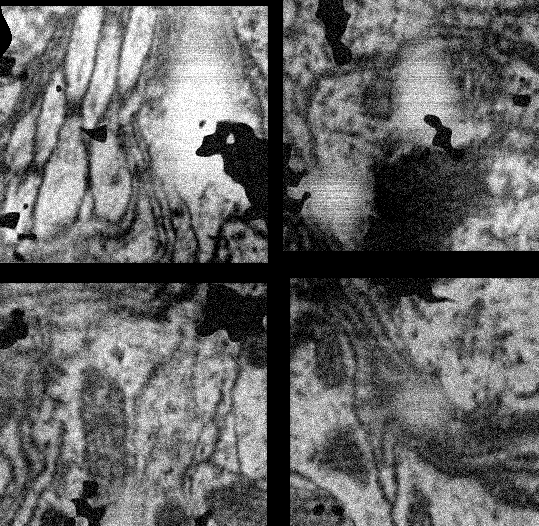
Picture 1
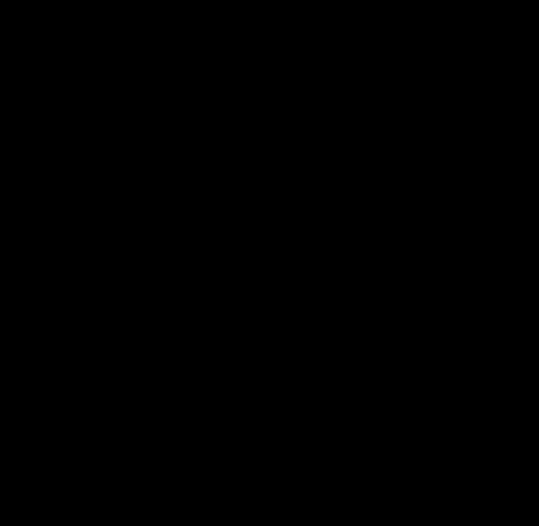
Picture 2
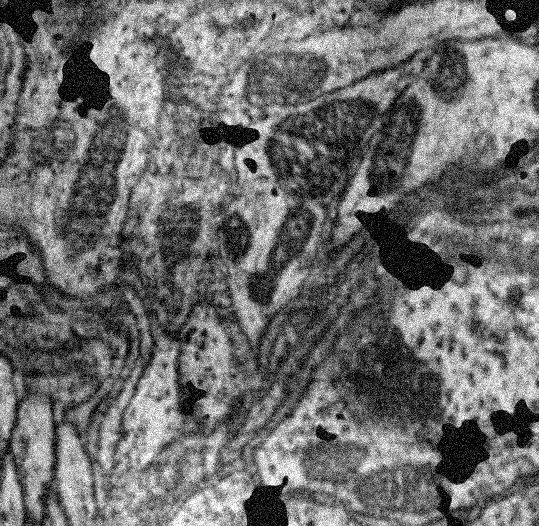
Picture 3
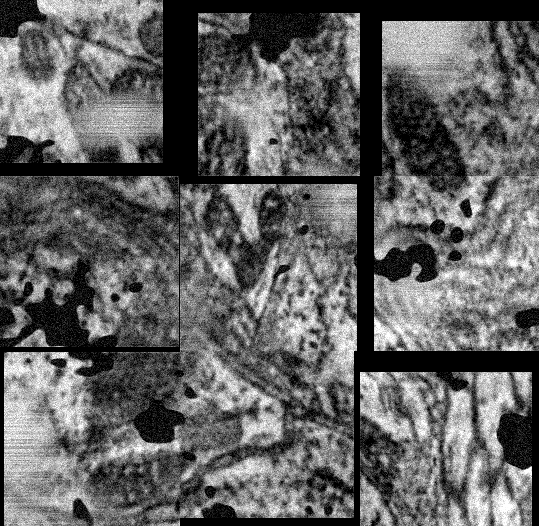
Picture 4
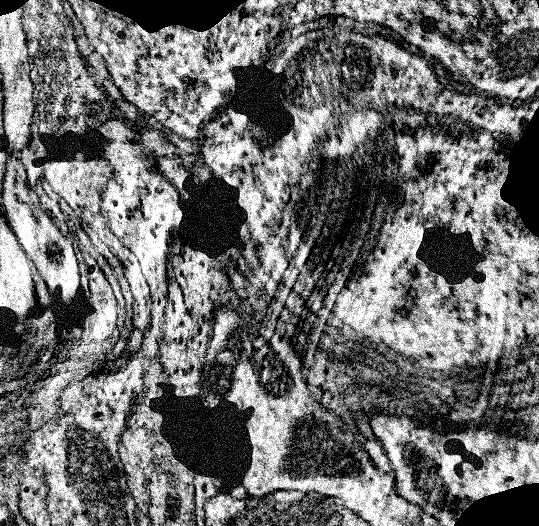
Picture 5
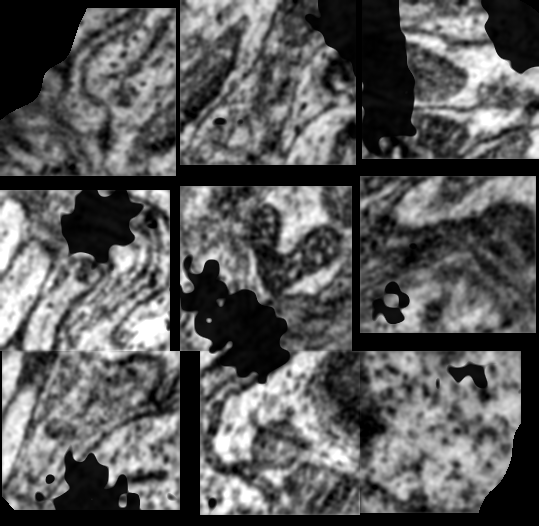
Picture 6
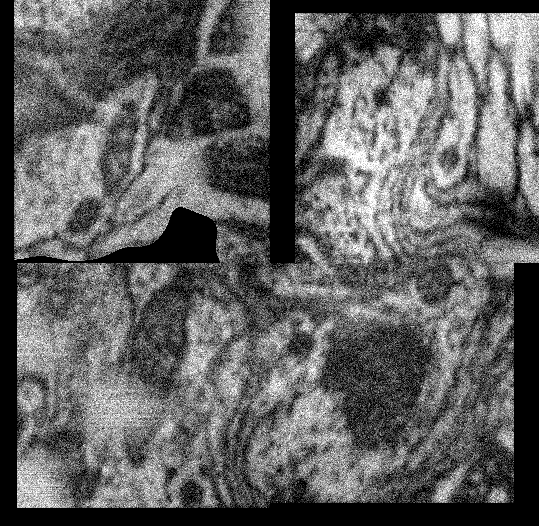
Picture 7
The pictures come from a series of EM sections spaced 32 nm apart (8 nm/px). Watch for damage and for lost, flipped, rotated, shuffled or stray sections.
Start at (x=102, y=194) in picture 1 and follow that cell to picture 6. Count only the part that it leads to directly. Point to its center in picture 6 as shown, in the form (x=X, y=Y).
(x=38, y=338)

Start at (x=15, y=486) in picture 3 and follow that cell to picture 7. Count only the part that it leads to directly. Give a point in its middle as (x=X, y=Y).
(x=523, y=51)

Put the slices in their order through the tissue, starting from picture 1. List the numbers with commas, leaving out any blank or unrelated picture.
1, 5, 7, 6, 4, 3

